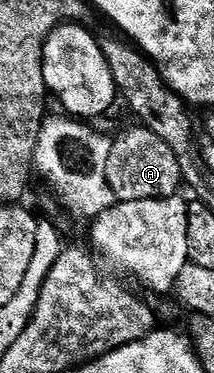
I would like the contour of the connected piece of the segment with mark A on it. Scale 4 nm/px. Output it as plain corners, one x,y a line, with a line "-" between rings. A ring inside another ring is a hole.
136,126
112,137
107,163
107,182
114,191
117,202
139,202
140,200
162,200
178,195
183,188
179,158
159,134
150,128

